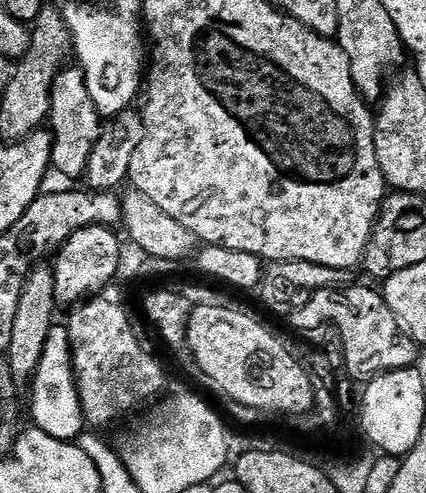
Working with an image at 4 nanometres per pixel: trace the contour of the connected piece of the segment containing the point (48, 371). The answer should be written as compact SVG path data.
M56 324L49 332L49 340L41 358L31 389L30 420L41 432L48 433L59 441L74 443L84 433L85 415L79 398L79 383L75 380L75 368L71 361L71 338L66 325Z

